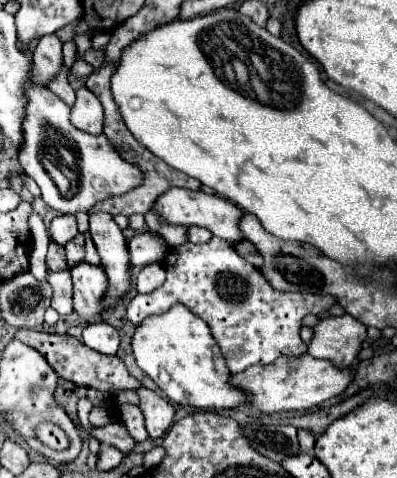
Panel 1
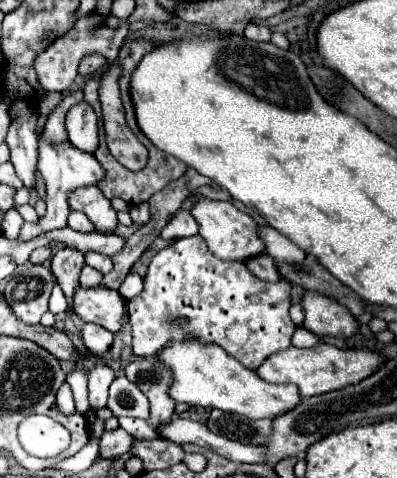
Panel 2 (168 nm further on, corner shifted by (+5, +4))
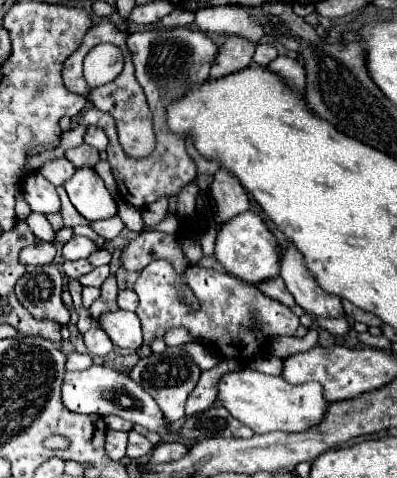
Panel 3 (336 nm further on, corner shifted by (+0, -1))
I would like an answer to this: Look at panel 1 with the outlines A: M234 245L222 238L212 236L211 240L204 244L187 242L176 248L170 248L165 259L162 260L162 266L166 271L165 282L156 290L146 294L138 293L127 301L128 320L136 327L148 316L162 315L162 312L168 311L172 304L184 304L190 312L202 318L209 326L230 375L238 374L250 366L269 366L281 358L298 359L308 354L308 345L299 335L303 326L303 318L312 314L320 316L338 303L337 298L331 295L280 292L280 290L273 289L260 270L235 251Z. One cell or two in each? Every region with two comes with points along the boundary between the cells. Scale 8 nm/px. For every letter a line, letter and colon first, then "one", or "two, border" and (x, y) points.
A: one

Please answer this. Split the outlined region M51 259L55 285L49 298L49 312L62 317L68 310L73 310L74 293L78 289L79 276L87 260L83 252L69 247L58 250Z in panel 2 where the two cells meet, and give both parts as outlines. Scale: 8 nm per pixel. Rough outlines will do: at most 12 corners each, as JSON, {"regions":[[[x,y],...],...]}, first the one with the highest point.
{"regions":[[[64,247],[52,256],[52,274],[69,310],[87,265],[85,254]],[[58,283],[49,298],[49,312],[62,317],[69,302]]]}

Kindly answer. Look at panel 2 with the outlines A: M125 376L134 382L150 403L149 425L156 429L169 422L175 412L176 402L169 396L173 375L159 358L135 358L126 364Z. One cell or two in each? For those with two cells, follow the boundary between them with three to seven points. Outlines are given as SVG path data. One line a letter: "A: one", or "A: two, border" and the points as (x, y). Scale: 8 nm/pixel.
A: one

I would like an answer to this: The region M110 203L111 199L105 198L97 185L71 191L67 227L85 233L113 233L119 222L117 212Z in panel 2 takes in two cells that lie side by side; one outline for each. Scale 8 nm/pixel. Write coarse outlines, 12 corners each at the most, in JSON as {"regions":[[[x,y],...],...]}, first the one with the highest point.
{"regions":[[[97,185],[71,191],[70,209],[113,233],[117,212]],[[70,211],[67,227],[85,233],[95,231],[88,216]]]}

